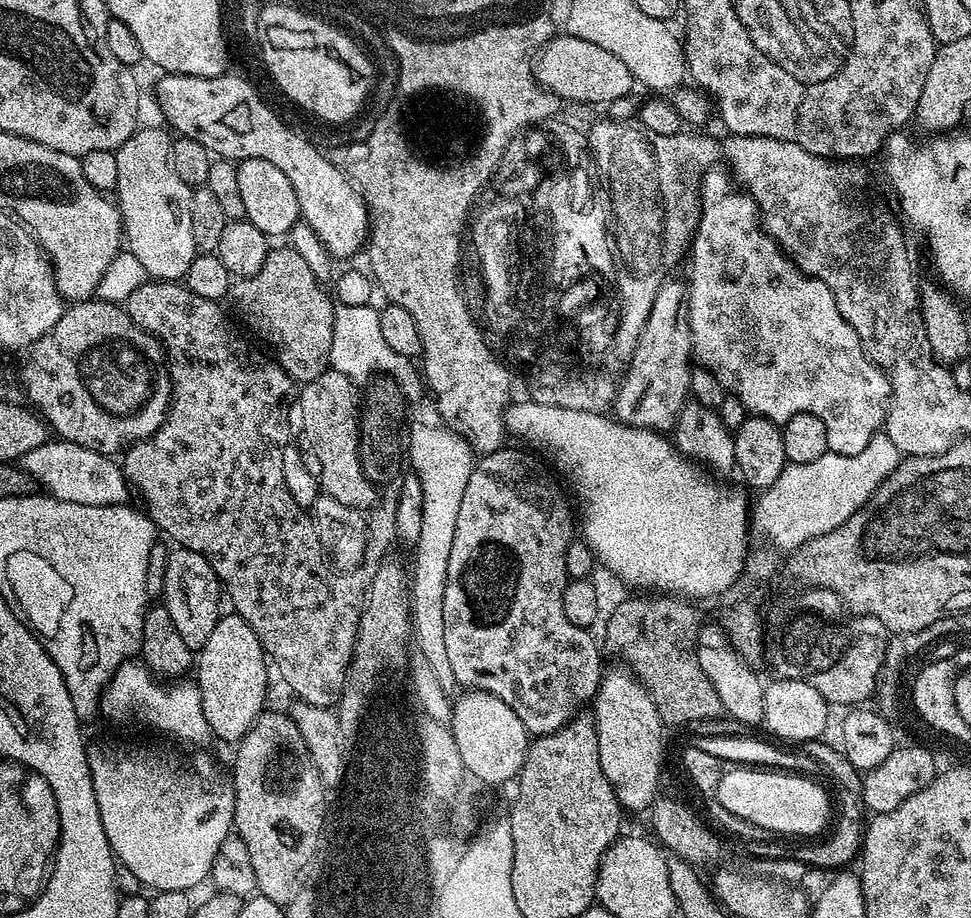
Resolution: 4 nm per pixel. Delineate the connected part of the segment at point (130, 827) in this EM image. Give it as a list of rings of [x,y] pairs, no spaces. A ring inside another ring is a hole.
[[[96,744],[88,748],[88,769],[108,844],[112,848],[115,859],[129,867],[138,876],[141,883],[148,888],[152,887],[152,890],[162,892],[166,890],[192,890],[195,884],[200,884],[203,880],[207,881],[216,855],[220,853],[222,842],[233,831],[232,815],[236,805],[236,792],[232,788],[231,775],[225,769],[223,772],[206,753],[200,751],[204,750],[193,751],[196,752],[193,756],[187,756],[184,752],[163,752],[160,748],[111,748],[108,744]]]

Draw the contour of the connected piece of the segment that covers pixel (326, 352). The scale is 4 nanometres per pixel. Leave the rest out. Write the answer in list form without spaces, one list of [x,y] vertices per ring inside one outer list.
[[[291,246],[273,247],[261,269],[233,283],[230,300],[240,307],[242,315],[256,332],[268,336],[276,347],[274,359],[294,382],[310,383],[329,371],[334,300],[324,293],[325,285],[310,270],[306,259]]]

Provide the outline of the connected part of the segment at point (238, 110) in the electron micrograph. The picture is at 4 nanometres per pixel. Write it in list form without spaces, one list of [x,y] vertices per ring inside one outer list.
[[[161,75],[156,84],[156,100],[168,119],[167,127],[173,133],[197,140],[209,153],[226,160],[239,162],[258,158],[274,162],[274,166],[290,178],[302,220],[313,228],[329,256],[352,256],[359,248],[361,251],[370,231],[370,213],[364,193],[346,173],[331,164],[323,151],[319,152],[306,137],[287,128],[250,81],[232,75]]]

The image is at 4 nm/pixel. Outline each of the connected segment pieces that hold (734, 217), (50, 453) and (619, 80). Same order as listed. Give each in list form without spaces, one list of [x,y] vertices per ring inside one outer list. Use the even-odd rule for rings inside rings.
[[[709,171],[702,181],[700,225],[696,228],[696,235],[692,237],[690,243],[692,273],[686,276],[688,325],[692,331],[692,347],[695,359],[700,359],[697,361],[707,368],[719,383],[721,380],[726,387],[736,388],[741,402],[748,407],[747,411],[751,415],[765,416],[766,419],[783,426],[791,416],[797,416],[800,412],[808,412],[814,418],[822,418],[822,422],[826,426],[828,447],[831,451],[837,452],[839,456],[849,456],[866,450],[870,438],[877,436],[888,418],[889,400],[892,394],[887,377],[881,368],[872,363],[872,360],[864,352],[864,347],[854,330],[854,326],[850,326],[846,322],[846,318],[842,318],[834,294],[830,294],[830,290],[821,280],[816,279],[814,276],[808,276],[792,263],[788,253],[761,227],[761,219],[758,215],[756,203],[751,196],[737,188],[727,171],[725,171],[726,173],[716,171]]]
[[[56,438],[47,444],[38,446],[34,450],[30,450],[22,458],[23,471],[27,473],[35,483],[37,480],[37,482],[45,488],[41,489],[43,489],[51,499],[74,502],[82,506],[127,505],[129,503],[128,491],[130,492],[130,485],[128,479],[124,476],[123,467],[121,467],[117,461],[115,464],[115,459],[113,459],[112,456],[104,456],[100,452],[86,450],[86,446],[78,446],[75,439],[72,438],[69,438],[69,440],[60,439],[64,438]]]
[[[569,34],[553,35],[549,43],[552,48],[548,49],[548,55],[534,75],[541,88],[553,92],[561,101],[607,106],[633,91],[634,79],[630,70],[621,58],[615,57],[609,50]]]

